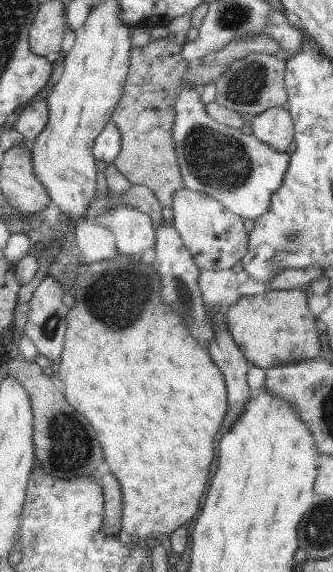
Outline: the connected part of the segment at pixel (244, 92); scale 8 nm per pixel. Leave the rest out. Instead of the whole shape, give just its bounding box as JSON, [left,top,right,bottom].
[214,53,289,116]

